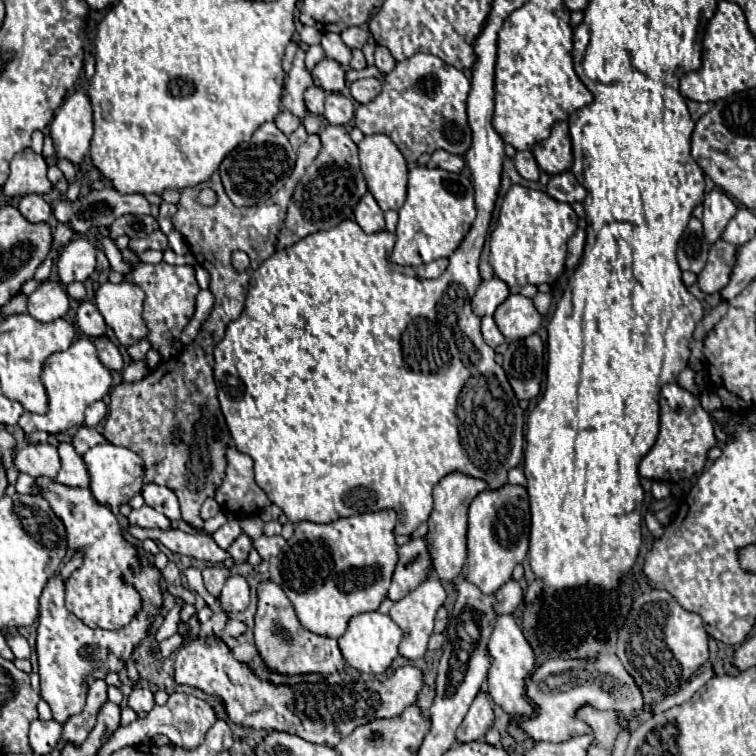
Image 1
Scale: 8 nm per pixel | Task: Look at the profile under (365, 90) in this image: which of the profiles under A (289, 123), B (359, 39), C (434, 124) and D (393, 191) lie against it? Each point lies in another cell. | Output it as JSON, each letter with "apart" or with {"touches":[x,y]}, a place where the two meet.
{"A":"apart","B":"apart","C":{"touches":[375,95]},"D":"apart"}

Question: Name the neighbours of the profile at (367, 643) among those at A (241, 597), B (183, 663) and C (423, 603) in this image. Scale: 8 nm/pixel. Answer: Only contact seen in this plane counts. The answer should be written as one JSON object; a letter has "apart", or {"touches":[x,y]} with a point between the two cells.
{"A":"apart","B":{"touches":[371,676]},"C":{"touches":[400,631]}}

